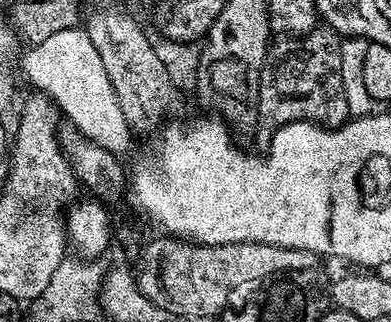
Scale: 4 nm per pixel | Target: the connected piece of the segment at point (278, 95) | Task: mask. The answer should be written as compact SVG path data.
M316 25L307 35L279 37L268 46L267 61L258 68L259 103L257 115L260 120L276 119L276 124L318 123L328 129L341 127L348 122L345 85L341 85L341 36L326 25Z

